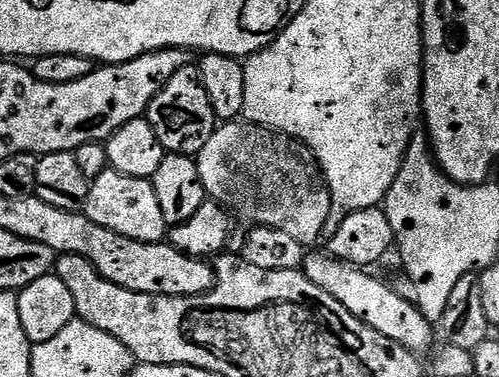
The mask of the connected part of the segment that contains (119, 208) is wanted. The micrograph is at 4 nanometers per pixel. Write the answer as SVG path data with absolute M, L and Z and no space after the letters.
M107 168L90 181L83 213L95 220L95 224L103 224L103 228L111 228L111 232L119 232L119 236L127 236L131 240L165 242L167 238L163 208L159 208L159 196L155 196L152 181L147 178L123 176L118 170Z

